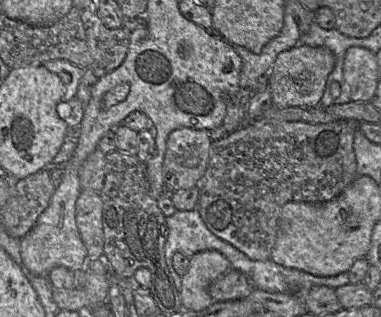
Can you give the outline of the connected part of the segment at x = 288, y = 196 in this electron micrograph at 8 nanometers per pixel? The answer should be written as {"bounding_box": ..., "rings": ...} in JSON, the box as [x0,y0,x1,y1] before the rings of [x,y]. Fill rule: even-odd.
{"bounding_box":[197,117,359,260],"rings":[[[260,117],[226,137],[212,141],[207,169],[197,185],[197,210],[206,227],[251,260],[271,259],[280,212],[286,203],[329,201],[342,193],[358,176],[353,142],[359,123],[357,120],[335,120],[328,124],[310,124]]]}

